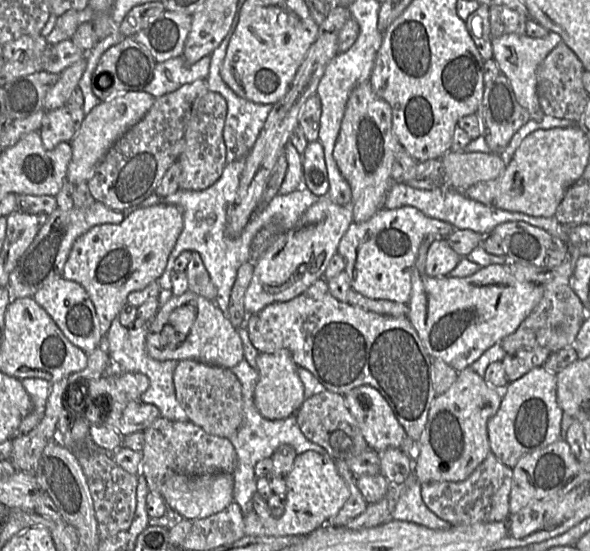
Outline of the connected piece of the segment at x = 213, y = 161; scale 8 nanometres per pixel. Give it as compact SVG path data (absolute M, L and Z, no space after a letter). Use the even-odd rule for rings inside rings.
M207 91L192 109L185 129L185 145L178 158L181 167L179 177L179 188L181 190L205 190L222 175L227 164L226 145L223 139L226 114L226 100L221 94L211 91Z

